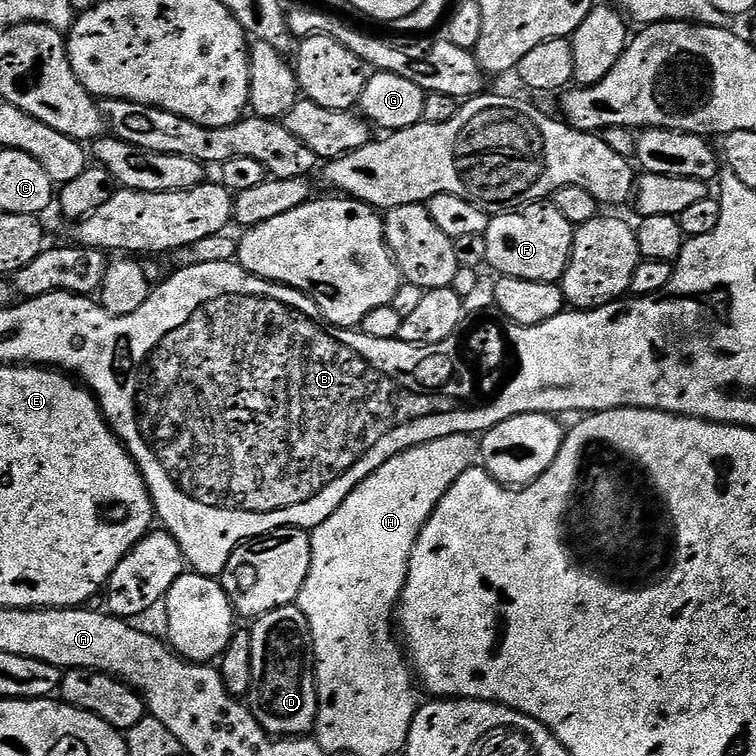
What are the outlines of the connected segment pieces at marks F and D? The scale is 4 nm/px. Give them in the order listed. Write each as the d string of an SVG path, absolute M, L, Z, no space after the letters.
M524 206L519 210L504 210L501 216L493 215L488 221L488 228L484 231L486 240L486 264L492 267L493 273L500 276L514 278L530 278L538 282L555 284L563 281L564 271L568 268L568 259L572 253L572 233L574 226L558 214L558 210L551 206Z
M289 606L259 617L253 624L251 710L270 736L307 737L316 727L320 695L316 689L316 651L306 614L298 606Z

